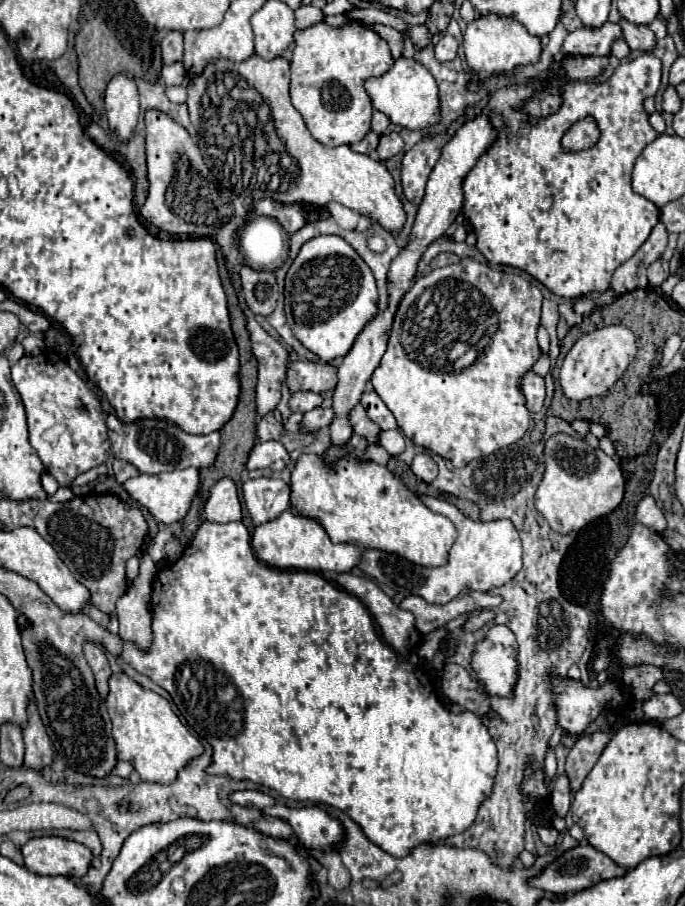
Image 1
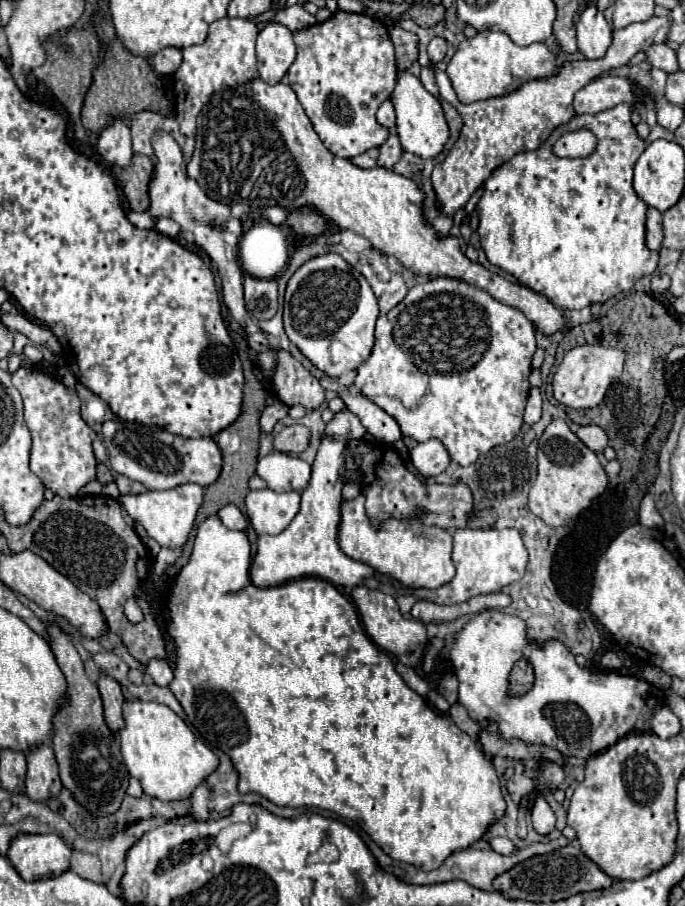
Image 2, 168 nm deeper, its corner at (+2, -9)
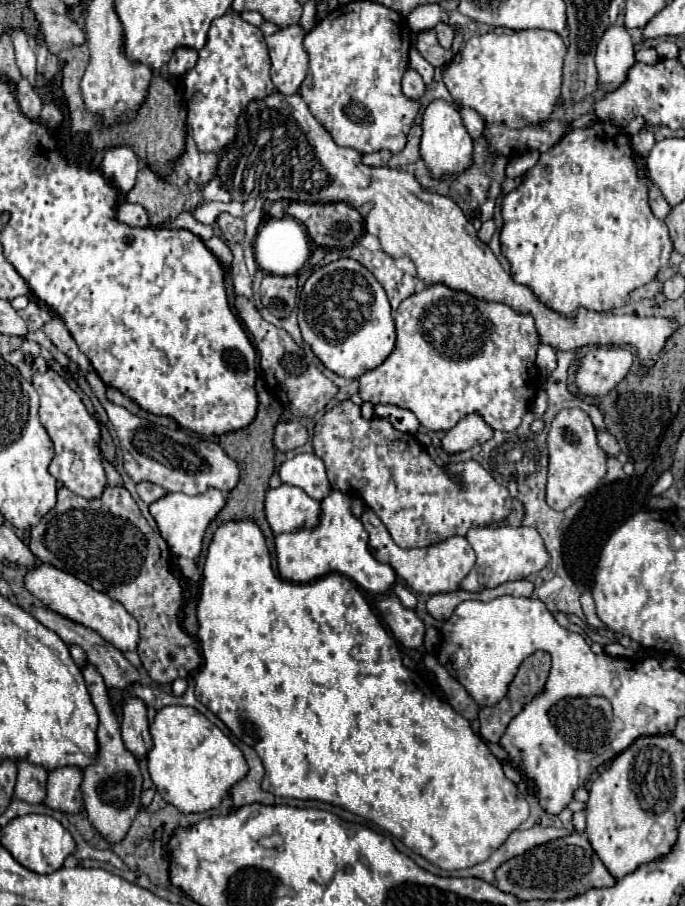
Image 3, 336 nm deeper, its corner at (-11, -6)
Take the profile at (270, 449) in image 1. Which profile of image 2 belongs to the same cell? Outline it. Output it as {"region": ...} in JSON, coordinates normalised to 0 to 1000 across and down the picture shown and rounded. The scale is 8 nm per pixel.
{"region":[[[399,498],[378,507],[375,524],[399,542],[442,542],[454,529],[454,513],[436,504]]]}

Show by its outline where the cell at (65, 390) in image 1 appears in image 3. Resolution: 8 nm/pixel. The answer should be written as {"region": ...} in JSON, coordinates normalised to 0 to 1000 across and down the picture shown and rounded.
{"region":[[[50,408],[47,426],[58,437],[58,466],[79,490],[79,506],[70,514],[70,521],[96,539],[102,539],[108,545],[120,550],[143,550],[155,539],[143,468],[126,455],[117,437],[79,408],[67,411]]]}

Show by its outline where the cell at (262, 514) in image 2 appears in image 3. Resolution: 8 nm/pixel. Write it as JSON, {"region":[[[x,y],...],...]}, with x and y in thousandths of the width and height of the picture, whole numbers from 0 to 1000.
{"region":[[[412,534],[388,543],[388,574],[400,589],[432,587],[464,578],[467,554],[453,550],[441,539]]]}

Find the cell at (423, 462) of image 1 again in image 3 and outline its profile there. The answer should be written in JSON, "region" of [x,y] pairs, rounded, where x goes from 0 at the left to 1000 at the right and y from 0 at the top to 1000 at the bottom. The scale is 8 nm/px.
{"region":[[[680,459],[660,475],[654,475],[645,481],[642,494],[651,501],[669,501],[695,490],[709,488],[718,479],[721,479],[721,475],[701,459]]]}

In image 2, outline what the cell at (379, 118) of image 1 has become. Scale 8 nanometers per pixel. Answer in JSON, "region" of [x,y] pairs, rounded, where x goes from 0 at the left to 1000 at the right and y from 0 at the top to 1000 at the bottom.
{"region":[[[562,109],[559,116],[553,118],[553,123],[550,123],[550,134],[553,134],[559,140],[565,140],[565,142],[571,142],[571,140],[577,138],[577,123],[574,123],[571,109]]]}

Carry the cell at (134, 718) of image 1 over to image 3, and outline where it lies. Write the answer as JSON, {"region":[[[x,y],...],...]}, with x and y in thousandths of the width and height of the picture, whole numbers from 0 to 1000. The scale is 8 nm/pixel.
{"region":[[[239,779],[219,797],[225,823],[216,828],[216,852],[234,879],[263,896],[301,896],[315,892],[333,872],[359,852],[353,830],[301,790],[274,779]]]}

